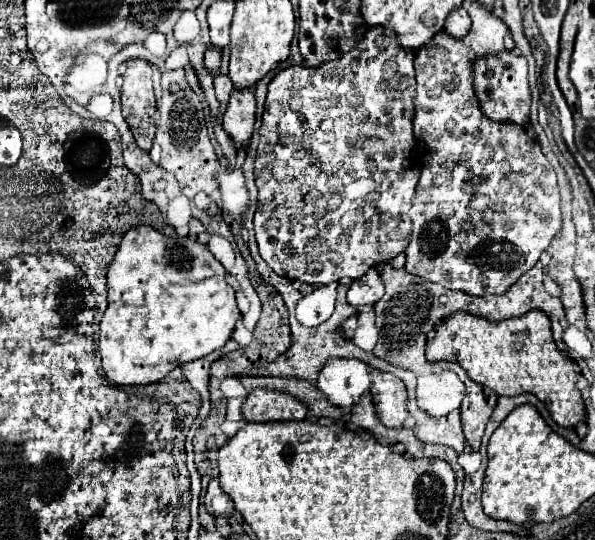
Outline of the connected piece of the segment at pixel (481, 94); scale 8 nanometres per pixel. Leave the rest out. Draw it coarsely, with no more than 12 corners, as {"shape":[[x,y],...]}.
{"shape":[[516,52],[474,64],[482,112],[526,124],[528,64]]}

